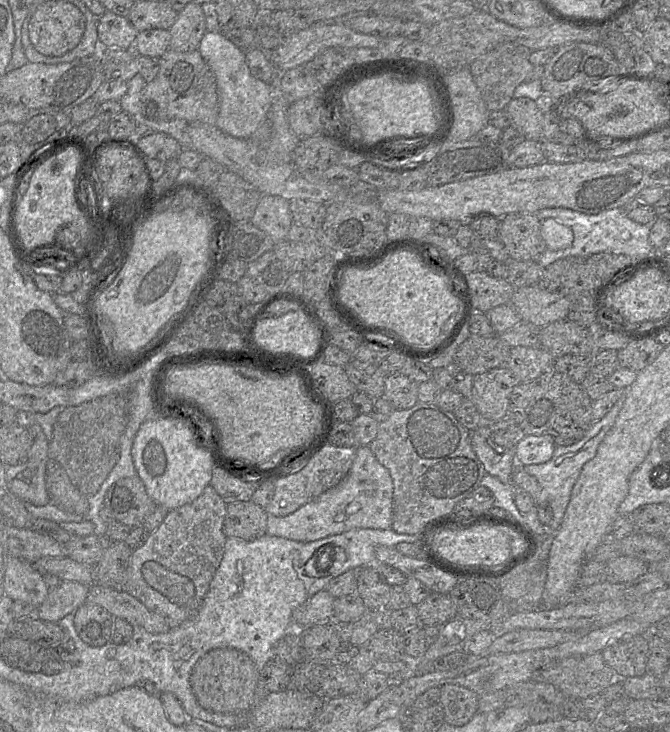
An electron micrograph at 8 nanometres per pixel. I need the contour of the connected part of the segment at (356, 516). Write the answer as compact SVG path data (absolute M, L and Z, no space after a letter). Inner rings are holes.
M360 446L343 480L295 512L277 517L268 515L266 534L297 542L312 542L353 529L391 529L393 480L369 446Z

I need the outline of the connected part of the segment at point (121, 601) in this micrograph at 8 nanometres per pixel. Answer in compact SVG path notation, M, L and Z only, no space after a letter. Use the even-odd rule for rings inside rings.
M92 584L89 586L86 601L101 606L115 618L138 625L149 633L161 634L170 629L161 616L149 611L139 600L125 591Z

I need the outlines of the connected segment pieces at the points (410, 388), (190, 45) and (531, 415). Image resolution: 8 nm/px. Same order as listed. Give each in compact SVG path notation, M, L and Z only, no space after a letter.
M402 372L388 374L383 396L393 409L408 409L418 402L419 384Z
M193 1L187 4L178 12L177 19L169 32L169 49L182 52L198 50L207 32L202 5Z
M552 368L538 378L530 382L518 383L513 388L506 418L512 420L524 435L551 437L556 446L569 446L580 441L592 426L592 403L581 383Z

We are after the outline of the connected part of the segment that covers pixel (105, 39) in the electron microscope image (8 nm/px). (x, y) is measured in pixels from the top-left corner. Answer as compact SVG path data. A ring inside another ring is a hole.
M105 10L105 13L98 17L97 35L99 47L102 49L121 49L133 50L134 40L138 31L132 26L128 17L122 17L115 13Z

